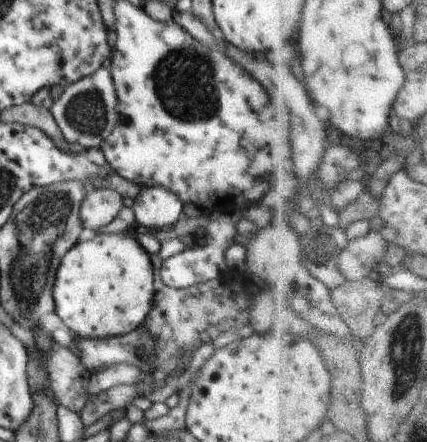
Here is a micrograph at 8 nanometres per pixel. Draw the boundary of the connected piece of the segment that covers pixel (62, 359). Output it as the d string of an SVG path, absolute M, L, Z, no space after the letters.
M52 340L52 350L43 359L51 382L53 399L68 410L80 413L88 399L87 385L91 372L83 365L72 347L64 347Z

